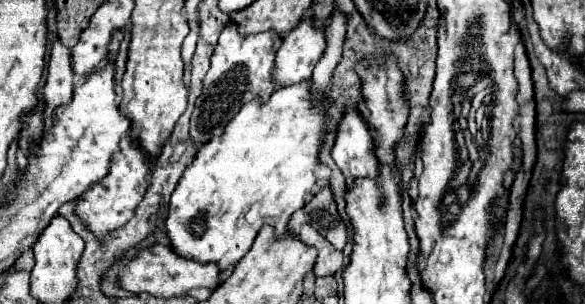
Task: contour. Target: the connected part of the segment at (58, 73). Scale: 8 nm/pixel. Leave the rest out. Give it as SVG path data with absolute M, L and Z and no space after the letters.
M55 41L51 47L51 59L49 59L47 83L45 83L45 105L47 105L45 129L51 123L53 109L71 99L73 83L75 83L75 77L71 71L71 51L61 41Z

